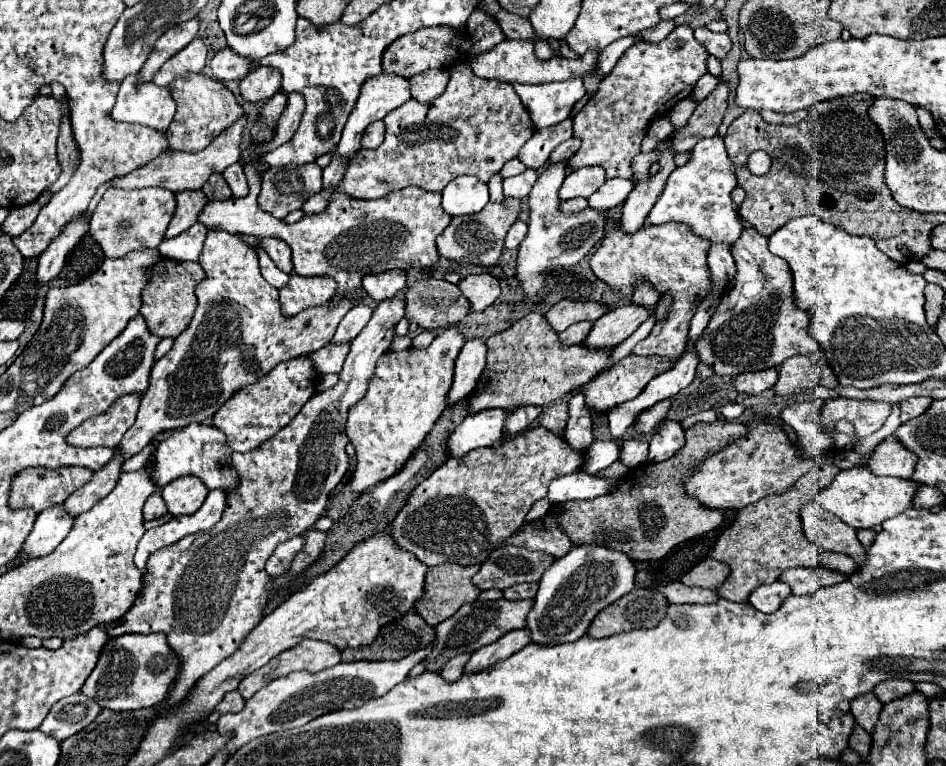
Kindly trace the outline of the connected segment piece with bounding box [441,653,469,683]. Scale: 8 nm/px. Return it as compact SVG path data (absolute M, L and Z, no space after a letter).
M459 655L459 657L453 657L441 671L441 677L445 683L453 683L457 681L461 675L463 675L463 665L469 661L469 655Z

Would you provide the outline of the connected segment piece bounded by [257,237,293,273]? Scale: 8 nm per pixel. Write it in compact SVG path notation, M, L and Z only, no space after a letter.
M257 237L263 251L275 261L275 265L285 271L285 273L293 273L293 265L291 265L291 247L287 243L283 243L281 239L275 237Z

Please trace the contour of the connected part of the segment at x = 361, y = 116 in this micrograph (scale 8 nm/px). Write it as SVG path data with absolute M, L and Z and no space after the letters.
M381 71L379 75L369 77L369 79L363 83L361 95L359 95L359 99L357 99L357 105L355 105L355 109L353 109L353 113L351 113L351 117L349 117L345 129L343 129L341 143L339 143L339 147L335 149L335 157L333 157L331 165L323 169L323 187L331 187L331 185L337 185L337 183L341 181L341 175L343 175L343 157L351 157L351 153L357 153L357 151L361 149L361 135L363 135L363 131L365 131L371 123L383 119L387 113L391 113L393 109L397 109L397 107L401 107L403 103L407 103L409 99L411 99L411 85L409 85L409 79L407 79L407 77L399 77L399 75L395 75L395 73L385 73L385 71Z

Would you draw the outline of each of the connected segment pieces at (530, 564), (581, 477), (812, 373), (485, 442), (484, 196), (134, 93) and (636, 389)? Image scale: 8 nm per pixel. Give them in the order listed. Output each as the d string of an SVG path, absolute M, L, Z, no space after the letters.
M499 547L481 565L473 583L481 589L507 589L523 581L539 581L545 569L555 561L545 551L529 551L523 547Z
M585 471L559 477L549 485L549 499L553 503L563 503L571 499L595 499L599 495L611 493L615 489L615 479L597 479Z
M823 351L815 353L813 357L795 355L787 359L777 371L779 371L779 379L773 385L773 391L779 397L809 391L809 387L813 389L817 385L823 385L823 387L837 385L837 379L823 357Z
M489 409L481 411L479 415L465 417L465 421L449 437L451 457L463 457L477 447L491 447L495 443L501 443L505 439L505 419L507 411L501 409Z
M459 175L441 191L441 207L451 217L479 213L489 201L489 187L479 177Z
M137 75L123 81L117 103L109 111L109 115L115 121L131 121L159 131L167 131L175 115L175 101L171 99L169 89L155 83L145 85L143 89L135 89L135 79Z
M631 355L621 359L609 371L581 387L585 393L585 403L597 411L607 411L619 403L635 399L645 385L659 373L663 373L659 361L631 361Z

